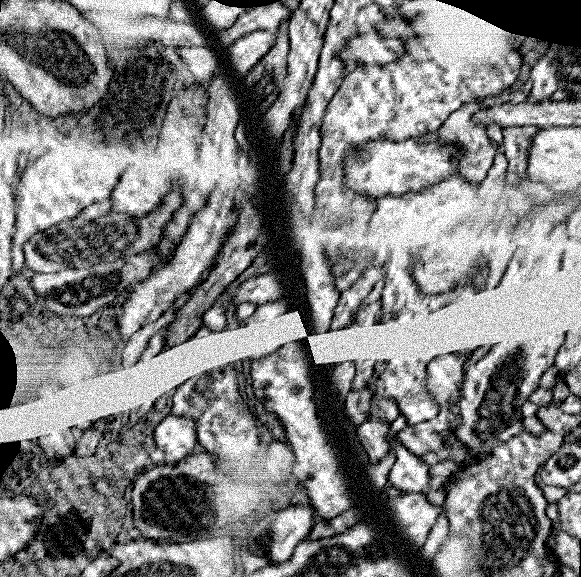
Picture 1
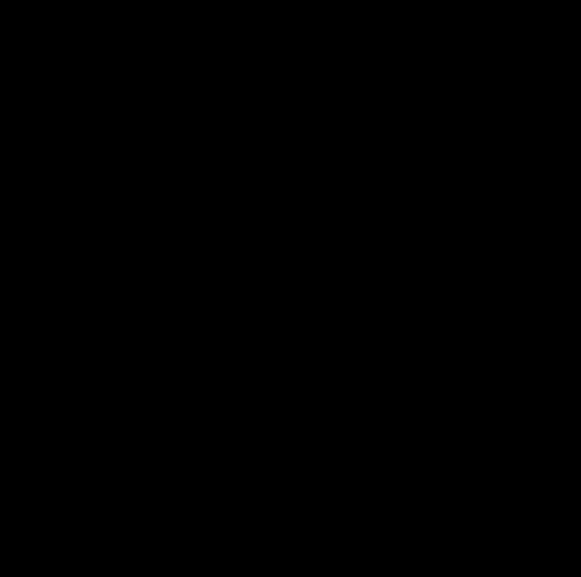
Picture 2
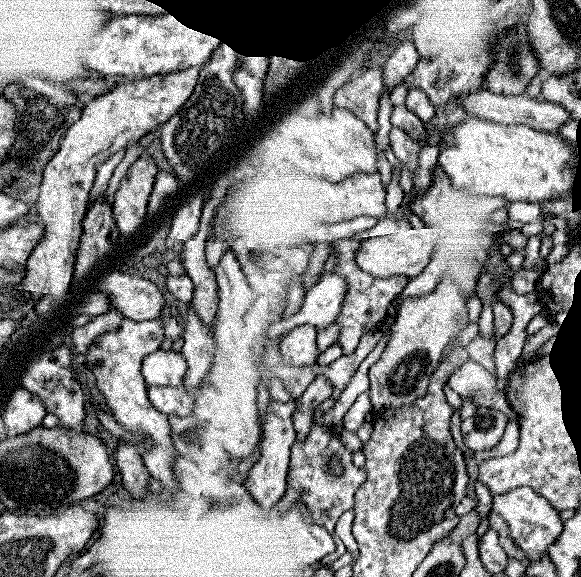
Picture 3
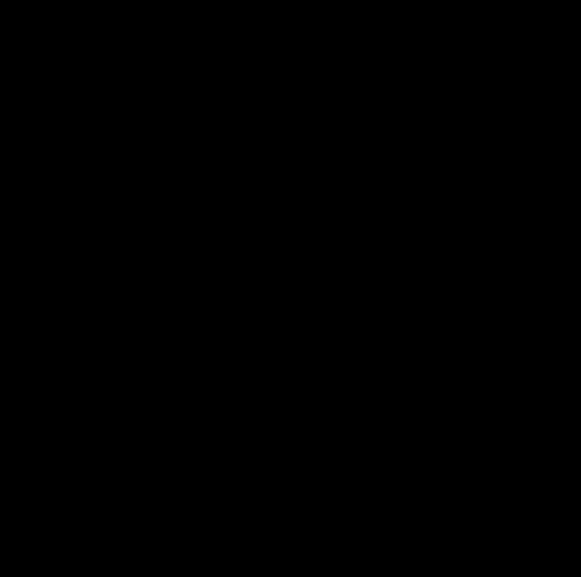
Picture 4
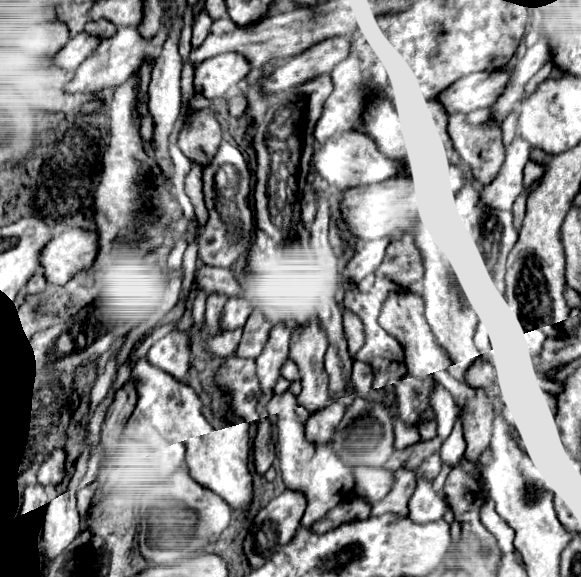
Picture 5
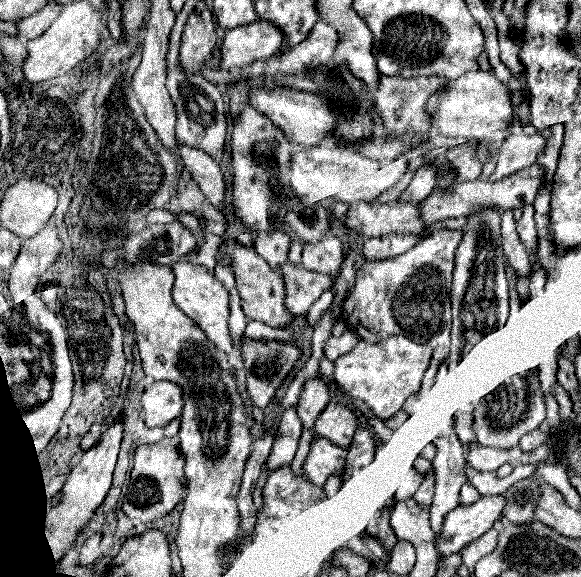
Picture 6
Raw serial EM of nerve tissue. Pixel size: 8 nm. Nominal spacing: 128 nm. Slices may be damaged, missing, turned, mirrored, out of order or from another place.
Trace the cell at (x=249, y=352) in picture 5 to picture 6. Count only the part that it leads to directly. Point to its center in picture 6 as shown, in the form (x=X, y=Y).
(x=303, y=288)

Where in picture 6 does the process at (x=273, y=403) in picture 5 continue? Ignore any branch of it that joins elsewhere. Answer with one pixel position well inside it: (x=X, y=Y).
(x=315, y=399)

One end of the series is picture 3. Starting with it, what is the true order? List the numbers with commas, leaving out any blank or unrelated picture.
3, 1, 5, 6

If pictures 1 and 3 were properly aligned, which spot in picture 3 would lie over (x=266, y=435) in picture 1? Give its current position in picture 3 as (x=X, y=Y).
(x=109, y=416)

